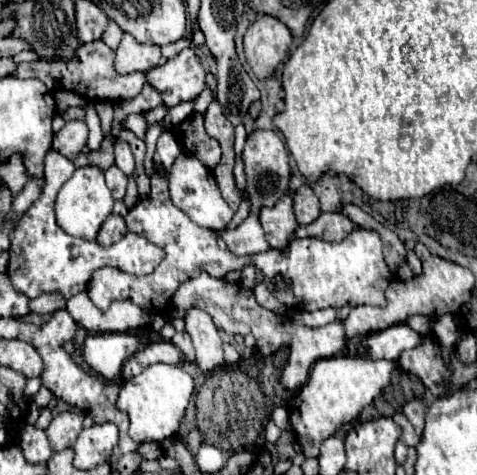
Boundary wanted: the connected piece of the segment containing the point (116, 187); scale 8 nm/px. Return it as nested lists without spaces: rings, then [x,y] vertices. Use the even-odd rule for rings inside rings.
[[[112,165],[110,169],[106,169],[104,173],[106,173],[106,185],[112,191],[112,197],[114,199],[124,199],[126,185],[128,185],[128,177],[116,165]]]

